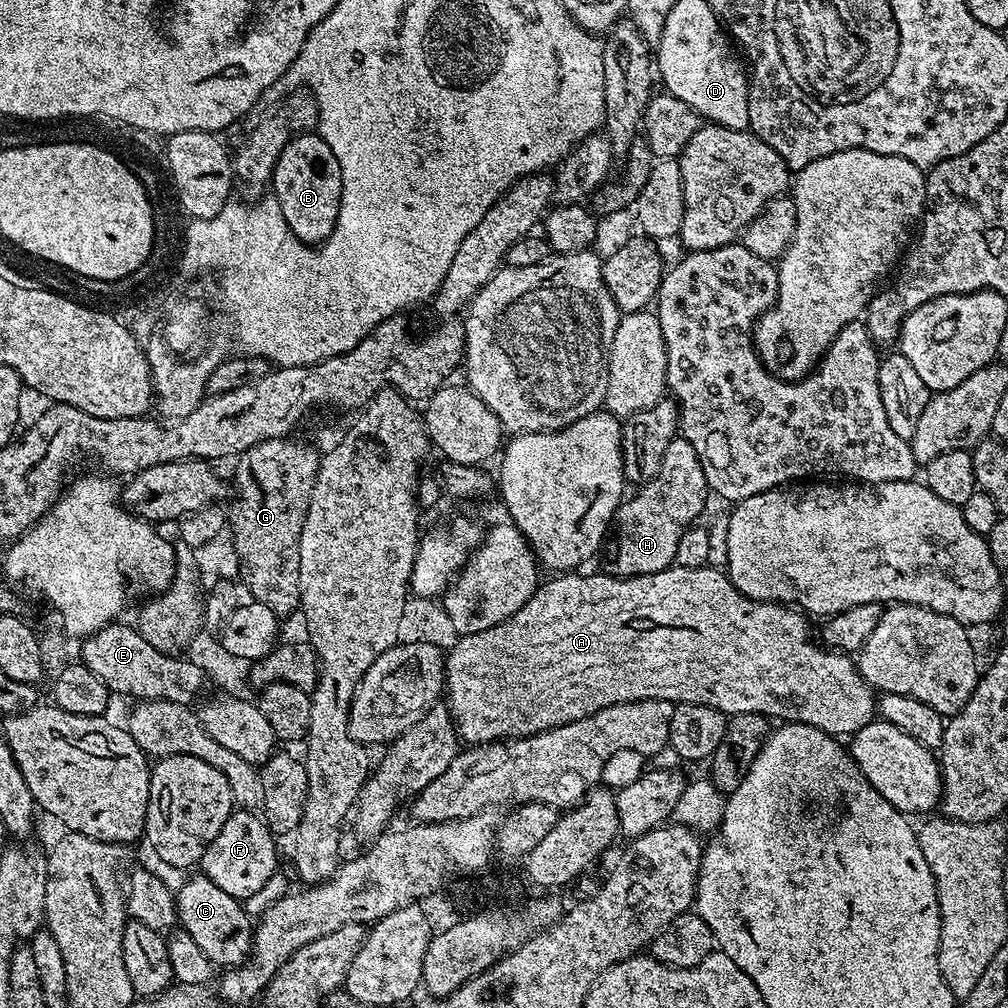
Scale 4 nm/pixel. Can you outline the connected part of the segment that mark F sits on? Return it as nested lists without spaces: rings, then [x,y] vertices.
[[[236,810],[218,830],[218,838],[206,846],[198,865],[199,871],[214,886],[226,890],[236,900],[247,902],[255,892],[260,892],[276,872],[277,837],[255,811]]]

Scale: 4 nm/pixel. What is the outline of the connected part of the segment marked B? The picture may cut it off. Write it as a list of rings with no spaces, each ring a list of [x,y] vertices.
[[[296,134],[288,141],[276,163],[270,181],[271,195],[280,203],[286,226],[309,246],[316,246],[332,233],[342,198],[342,170],[334,150],[319,134]]]

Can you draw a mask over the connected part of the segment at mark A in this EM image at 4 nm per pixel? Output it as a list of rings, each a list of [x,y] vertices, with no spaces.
[[[673,566],[661,572],[641,576],[613,576],[604,570],[592,572],[589,576],[579,576],[580,574],[579,571],[572,570],[567,574],[553,575],[551,577],[553,580],[548,580],[545,584],[543,581],[537,587],[536,593],[524,603],[522,610],[518,610],[508,620],[503,620],[501,624],[490,630],[461,636],[455,641],[457,644],[453,646],[452,653],[449,651],[446,656],[444,678],[446,696],[449,696],[447,699],[454,709],[454,723],[458,736],[465,745],[479,746],[504,742],[509,738],[537,736],[539,732],[592,716],[603,708],[609,708],[615,704],[632,704],[635,700],[670,700],[681,704],[709,704],[714,710],[723,712],[728,718],[747,712],[769,718],[781,716],[779,718],[781,721],[809,724],[837,738],[851,737],[852,733],[869,724],[877,715],[877,693],[864,680],[851,655],[821,646],[819,643],[816,645],[808,637],[809,617],[801,609],[775,600],[756,600],[755,597],[740,592],[733,586],[727,571],[711,566],[703,568]]]

